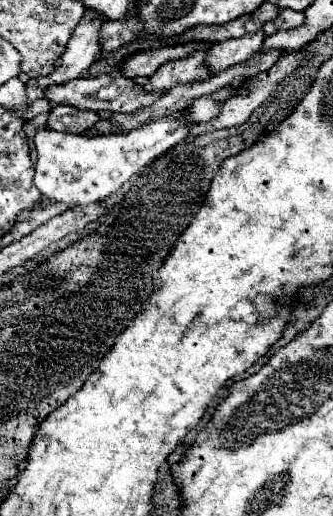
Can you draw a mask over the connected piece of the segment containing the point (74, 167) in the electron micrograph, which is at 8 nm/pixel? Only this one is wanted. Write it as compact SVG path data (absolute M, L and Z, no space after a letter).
M157 119L155 123L151 121L129 133L99 137L59 133L45 127L35 135L35 147L39 153L35 165L35 187L47 201L65 203L69 207L103 201L185 137L189 137L189 127L181 119Z

